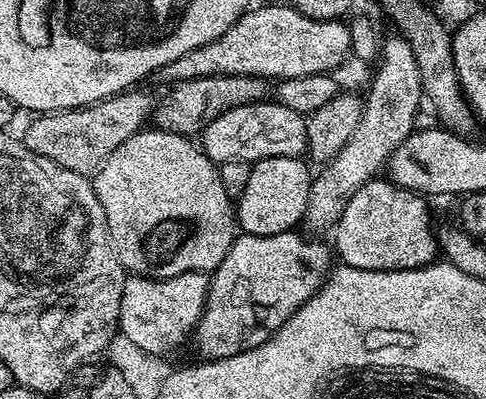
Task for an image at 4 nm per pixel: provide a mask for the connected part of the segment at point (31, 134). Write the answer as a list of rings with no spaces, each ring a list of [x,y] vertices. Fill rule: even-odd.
[[[139,90],[120,92],[118,96],[111,96],[108,100],[99,100],[96,104],[89,104],[85,108],[71,108],[68,112],[48,112],[34,117],[35,120],[27,128],[27,133],[22,133],[23,145],[33,154],[41,154],[41,158],[49,158],[49,162],[57,162],[57,166],[65,166],[65,170],[73,170],[77,174],[90,177],[99,171],[99,167],[107,161],[109,154],[121,146],[133,134],[144,131],[143,124],[152,119],[153,100],[150,100]]]

